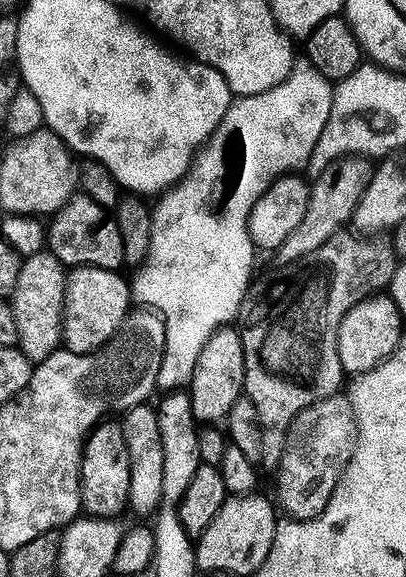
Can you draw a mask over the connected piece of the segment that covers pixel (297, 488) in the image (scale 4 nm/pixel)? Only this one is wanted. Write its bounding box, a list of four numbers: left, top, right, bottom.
[276,396,358,521]

